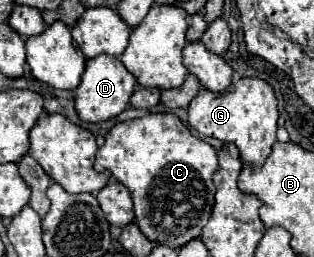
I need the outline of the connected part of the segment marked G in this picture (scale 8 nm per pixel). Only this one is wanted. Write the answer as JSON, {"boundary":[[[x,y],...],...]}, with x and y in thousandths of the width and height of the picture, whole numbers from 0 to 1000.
{"boundary":[[[764,307],[701,370],[637,346],[599,409],[599,486],[618,510],[688,533],[707,556],[745,556],[764,588],[764,626],[803,650],[828,650],[860,603],[860,580],[879,556],[879,471],[879,377],[866,339],[834,307]]]}

